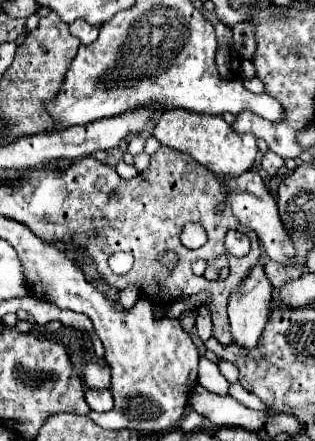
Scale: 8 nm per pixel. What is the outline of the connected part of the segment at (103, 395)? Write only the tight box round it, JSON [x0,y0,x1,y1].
[86,389,114,411]

